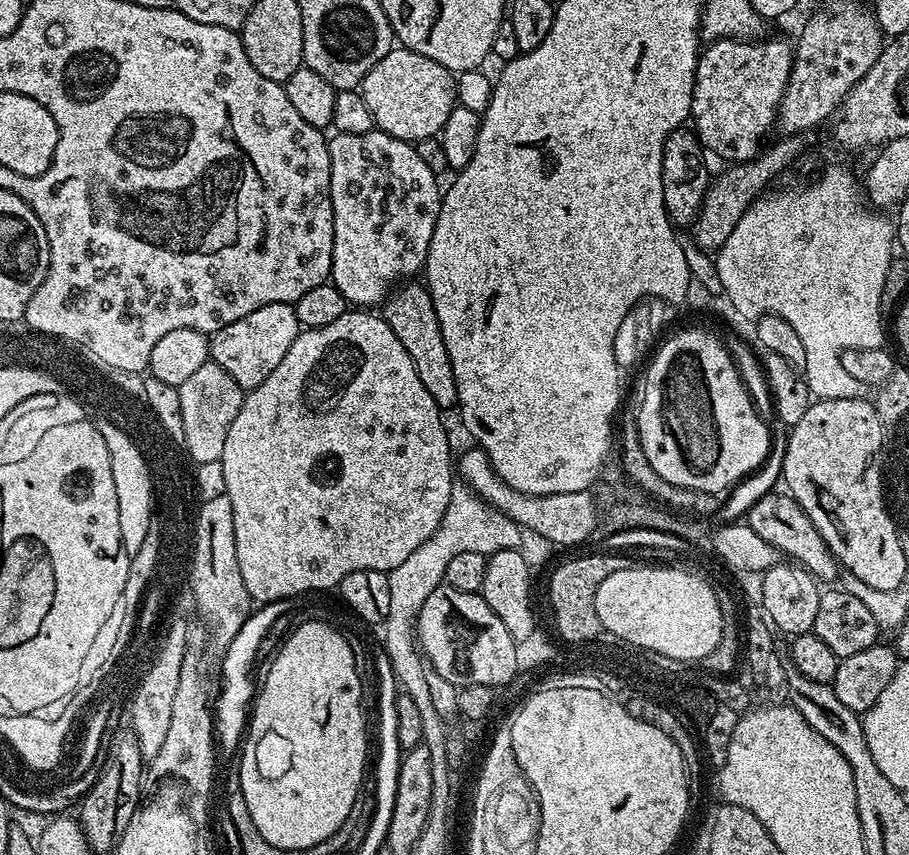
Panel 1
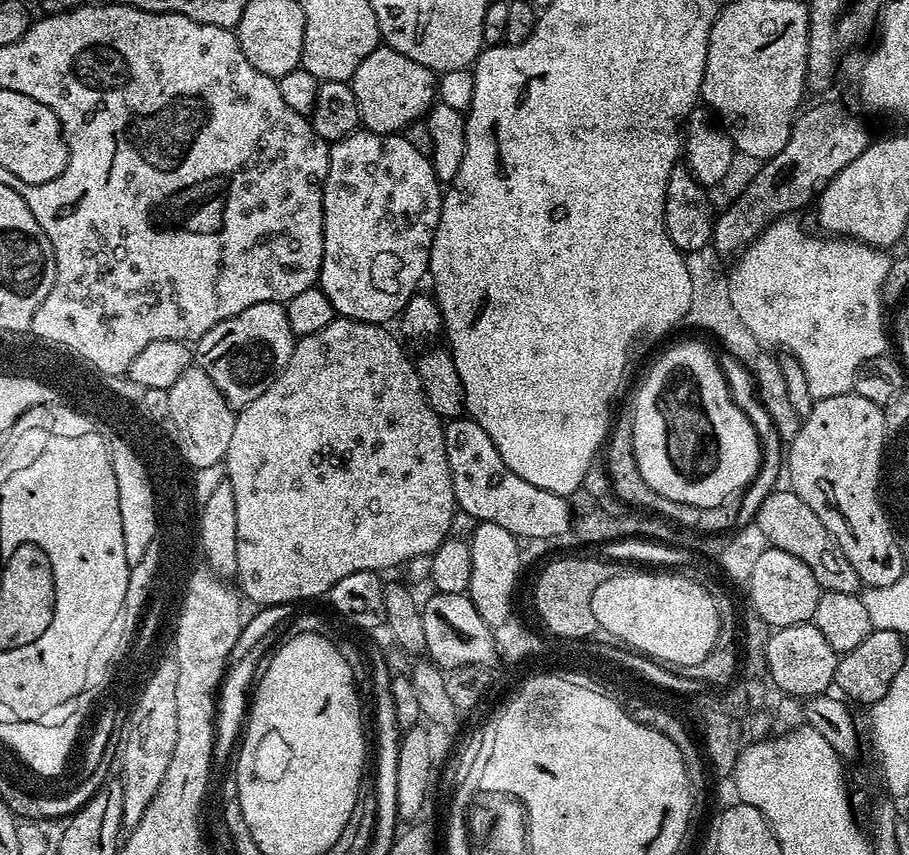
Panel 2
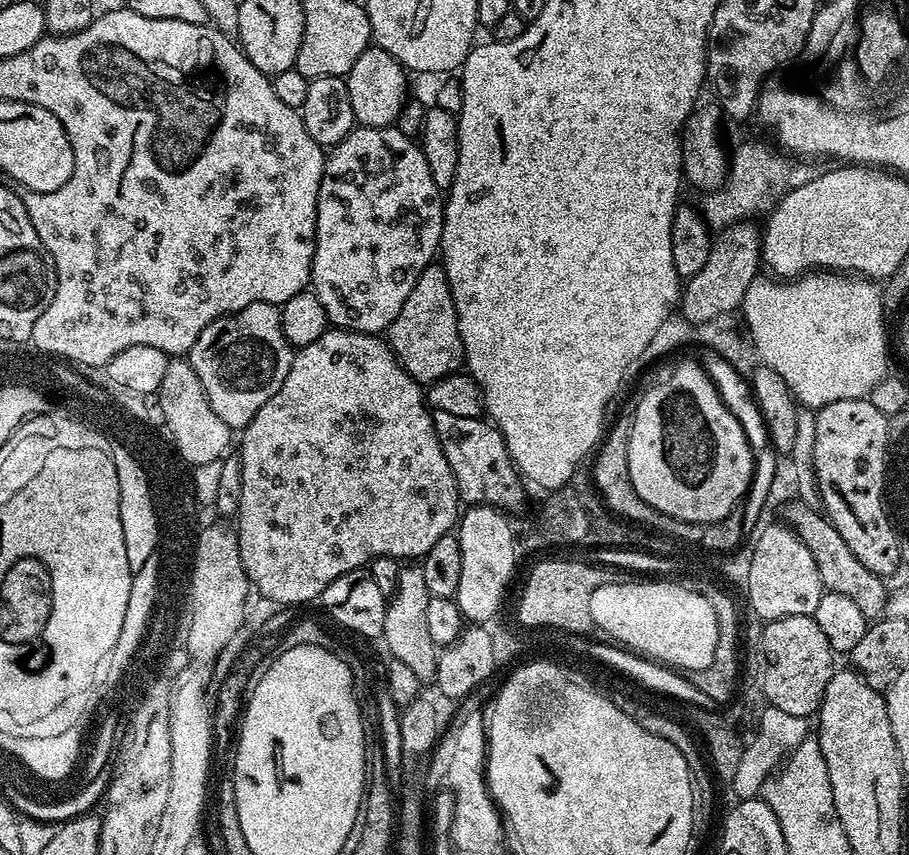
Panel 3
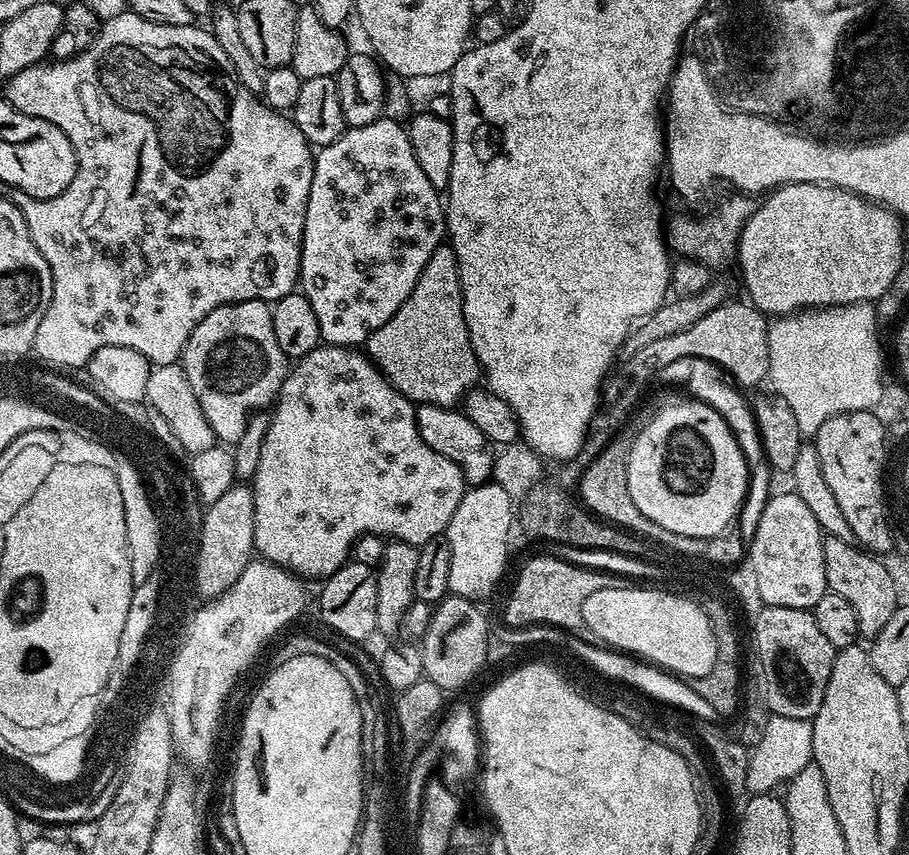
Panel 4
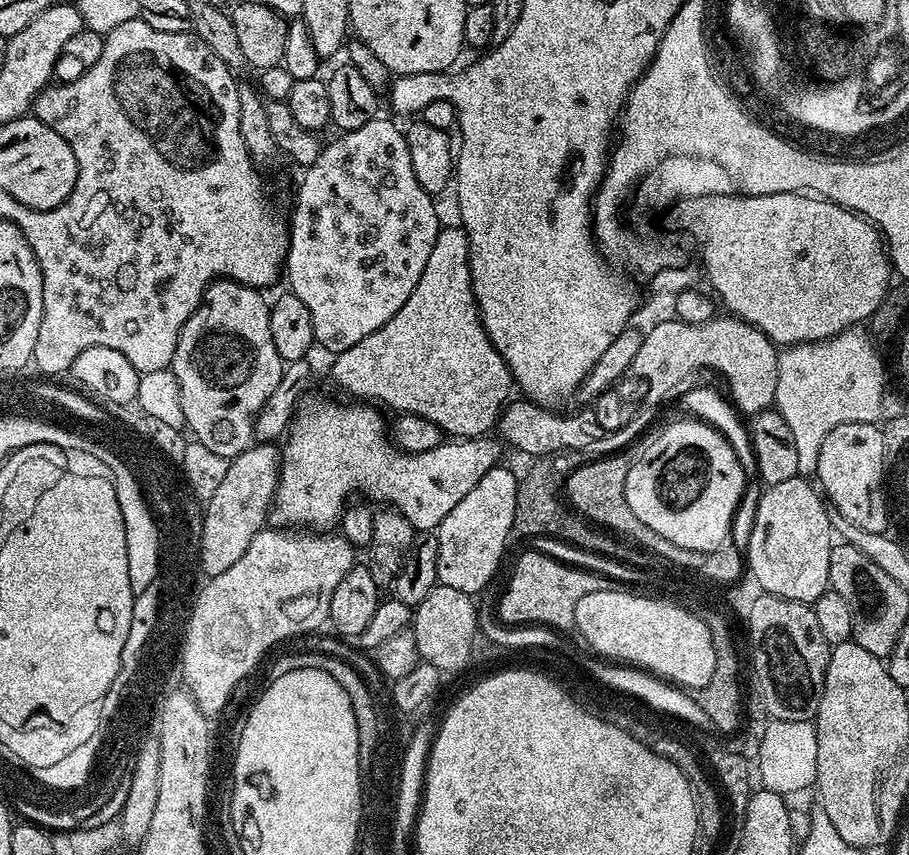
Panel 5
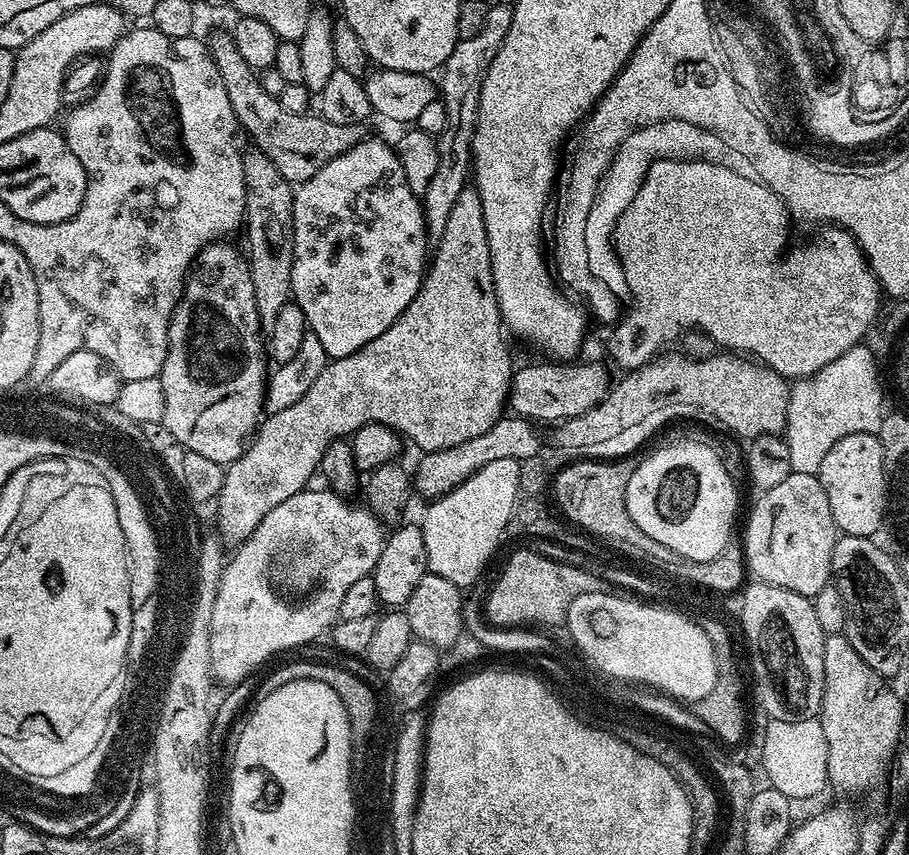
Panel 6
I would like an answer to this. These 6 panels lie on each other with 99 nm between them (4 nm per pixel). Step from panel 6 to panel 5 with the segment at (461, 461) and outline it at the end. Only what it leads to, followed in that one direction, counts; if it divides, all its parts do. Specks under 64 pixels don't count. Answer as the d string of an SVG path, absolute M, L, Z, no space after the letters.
M308 400L297 407L291 425L286 433L286 439L282 444L282 451L279 453L280 458L280 476L276 479L276 498L272 502L270 509L270 520L273 525L287 526L292 530L328 530L328 528L337 523L344 512L345 505L349 503L351 492L361 492L369 501L381 500L381 505L387 506L389 509L396 509L405 516L406 521L412 524L414 529L421 533L428 534L439 528L442 518L446 518L446 514L450 514L450 510L454 510L454 506L458 506L458 502L462 502L462 498L466 498L466 494L470 494L470 490L474 490L474 486L478 486L478 482L491 469L497 467L501 463L500 448L502 444L499 439L493 438L491 435L485 434L475 438L452 438L447 442L439 444L434 450L426 450L425 452L403 452L401 448L396 447L392 443L389 433L386 431L386 420L380 417L381 409L373 406L368 402L348 402L352 404L339 404L336 400Z

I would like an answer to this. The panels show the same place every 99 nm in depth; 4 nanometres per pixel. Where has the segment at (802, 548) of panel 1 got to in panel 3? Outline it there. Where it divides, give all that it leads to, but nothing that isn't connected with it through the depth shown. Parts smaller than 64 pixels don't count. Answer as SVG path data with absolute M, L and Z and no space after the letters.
M792 498L784 508L783 523L787 524L793 532L798 534L800 541L810 550L814 558L814 566L818 566L818 574L822 578L825 589L834 594L846 594L858 607L862 609L862 614L866 614L869 622L875 622L885 615L888 607L890 588L887 583L883 586L876 586L882 579L878 574L866 574L866 566L854 558L854 550L846 546L846 541L842 539L842 534L829 522L823 511L811 508L803 504L801 500Z

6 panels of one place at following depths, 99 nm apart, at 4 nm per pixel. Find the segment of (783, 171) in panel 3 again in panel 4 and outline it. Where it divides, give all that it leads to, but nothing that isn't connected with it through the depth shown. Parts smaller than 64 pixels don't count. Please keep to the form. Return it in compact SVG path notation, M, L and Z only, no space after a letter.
M737 192L731 195L726 197L704 220L676 214L669 224L667 221L665 235L669 249L675 255L698 261L711 270L724 267L731 259L733 261L739 249L741 230L752 216L756 204L749 195Z

